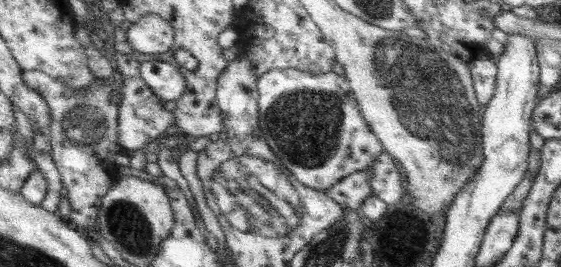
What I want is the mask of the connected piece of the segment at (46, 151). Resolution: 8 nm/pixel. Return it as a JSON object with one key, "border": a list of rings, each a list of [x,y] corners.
{"border":[[[33,126],[35,138],[32,140],[33,156],[37,162],[39,170],[43,171],[48,180],[48,193],[45,200],[40,204],[52,213],[59,212],[59,202],[61,202],[62,177],[53,158],[53,146],[49,134],[41,134]]]}

